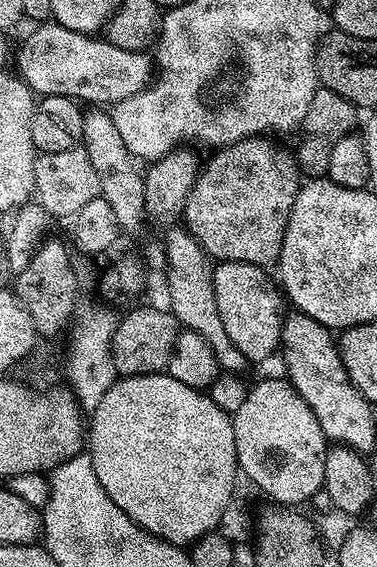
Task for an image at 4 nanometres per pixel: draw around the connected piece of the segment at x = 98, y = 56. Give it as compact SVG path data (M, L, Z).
M46 22L41 26L35 27L38 28L34 33L31 34L30 37L27 38L26 41L22 44L22 49L17 49L16 52L16 60L18 56L18 68L16 67L17 75L21 76L22 81L25 82L30 87L30 91L37 94L39 97L43 96L68 96L79 102L85 102L87 100L87 105L90 106L113 106L115 104L120 103L122 100L127 100L128 98L132 98L136 94L140 94L144 91L145 88L150 87L152 83L152 77L150 77L150 64L152 68L152 60L146 52L133 52L132 50L120 50L120 46L112 46L109 40L105 38L99 38L94 34L87 34L84 32L77 32L76 30L68 30L63 26L63 24L59 24L57 22Z

